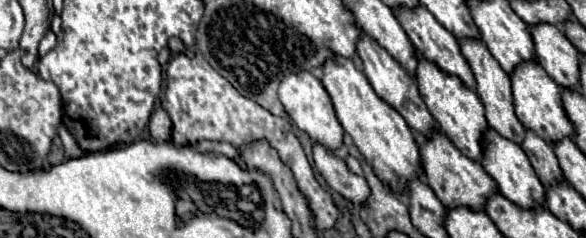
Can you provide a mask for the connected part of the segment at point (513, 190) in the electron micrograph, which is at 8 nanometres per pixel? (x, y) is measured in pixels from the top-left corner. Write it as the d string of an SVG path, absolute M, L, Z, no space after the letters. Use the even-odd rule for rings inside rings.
M488 130L486 136L484 136L484 160L482 160L482 166L496 180L496 184L500 188L500 194L504 198L510 198L510 202L518 202L518 206L522 206L526 210L546 208L546 188L538 180L538 176L534 174L534 168L530 166L530 160L526 158L524 150L518 144L502 138L494 130Z

